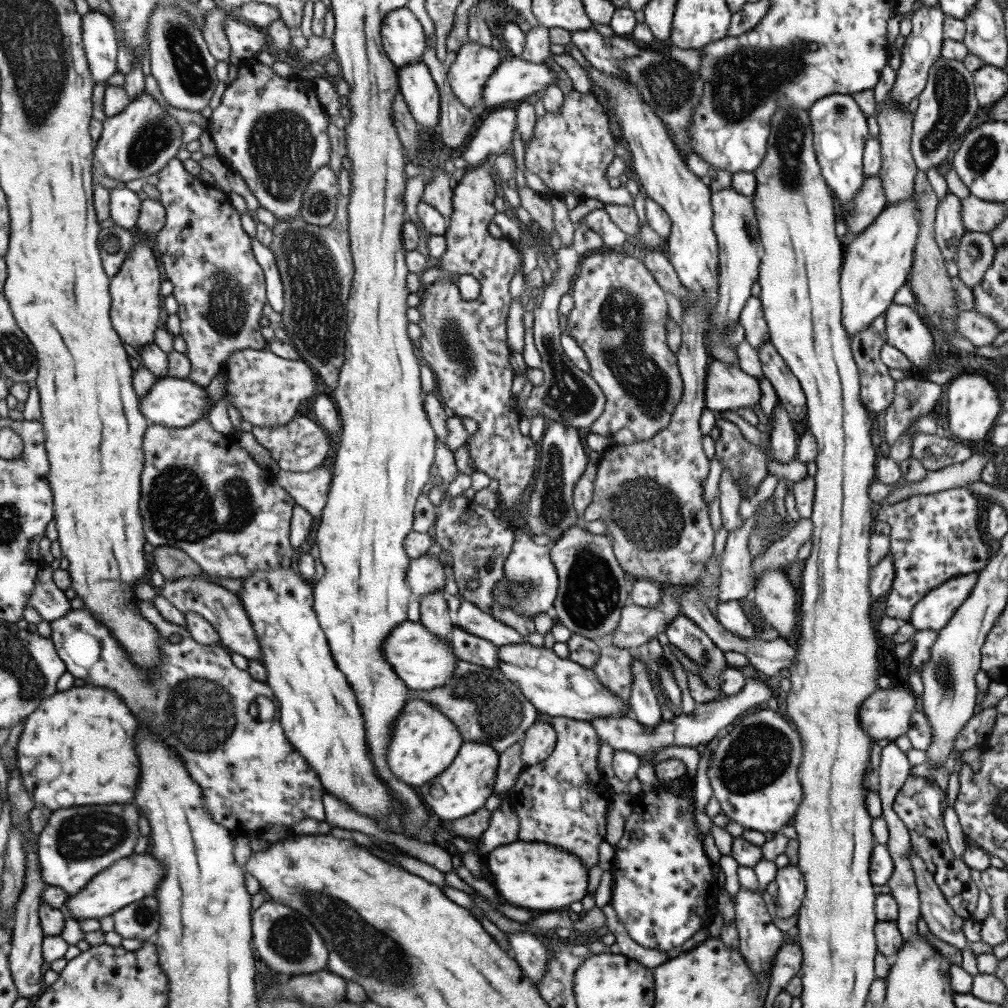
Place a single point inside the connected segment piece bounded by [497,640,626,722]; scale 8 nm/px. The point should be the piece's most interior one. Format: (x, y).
(555, 686)

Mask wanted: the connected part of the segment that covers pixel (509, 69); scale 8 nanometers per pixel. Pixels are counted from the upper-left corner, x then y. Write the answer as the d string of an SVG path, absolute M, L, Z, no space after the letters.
M512 57L505 61L501 61L499 66L493 71L493 74L486 80L485 88L482 92L480 102L480 110L487 107L498 106L507 101L521 101L531 94L537 94L541 90L545 90L549 84L556 84L555 73L547 63L531 64L525 62L518 57Z

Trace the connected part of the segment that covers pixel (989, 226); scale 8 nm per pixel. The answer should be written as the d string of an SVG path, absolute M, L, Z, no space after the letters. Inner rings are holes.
M966 197L960 200L960 219L965 231L989 233L1006 215L1003 203Z

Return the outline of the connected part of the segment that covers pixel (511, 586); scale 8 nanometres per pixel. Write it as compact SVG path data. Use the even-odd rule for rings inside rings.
M513 524L511 529L512 543L510 551L502 564L504 578L507 578L507 580L503 578L503 580L498 580L493 584L491 598L499 606L511 609L517 615L533 618L540 612L549 613L558 587L558 576L554 566L550 563L548 553L550 547L533 540L527 530L519 527L519 524Z

